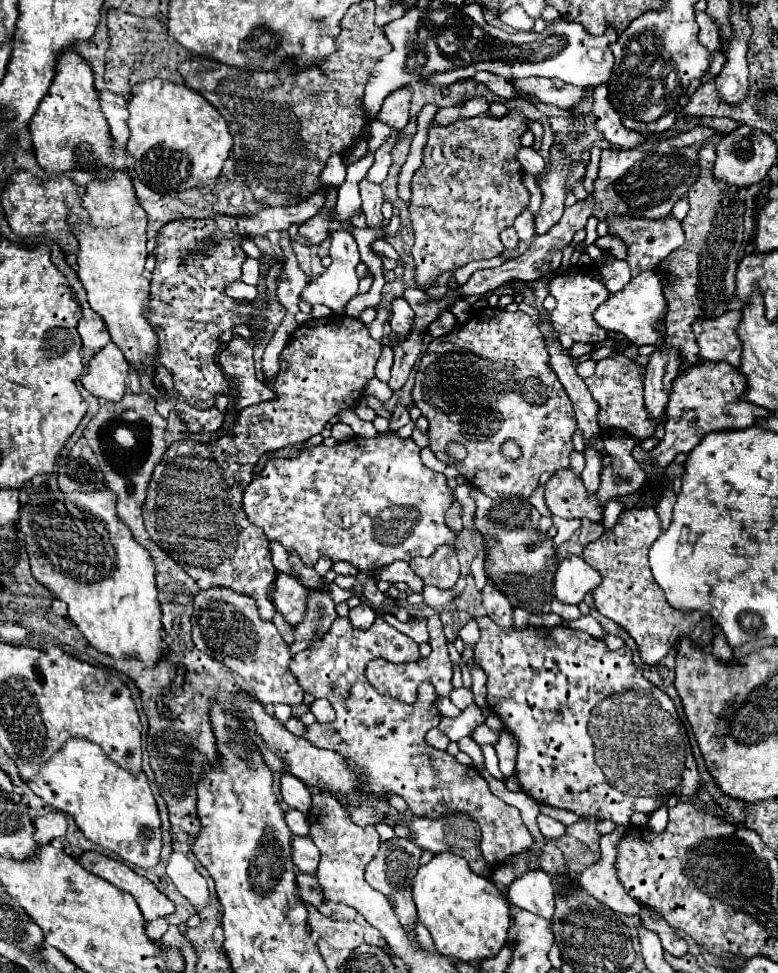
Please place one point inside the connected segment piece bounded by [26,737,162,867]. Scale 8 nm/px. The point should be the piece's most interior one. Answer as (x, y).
(113, 807)

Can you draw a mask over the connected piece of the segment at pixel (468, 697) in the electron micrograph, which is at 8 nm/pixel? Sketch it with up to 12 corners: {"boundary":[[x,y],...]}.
{"boundary":[[452,689],[448,697],[458,709],[472,705],[472,691]]}

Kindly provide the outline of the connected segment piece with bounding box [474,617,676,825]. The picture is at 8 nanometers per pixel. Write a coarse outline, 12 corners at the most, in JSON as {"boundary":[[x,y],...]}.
{"boundary":[[476,617],[490,709],[538,803],[630,825],[588,733],[614,693],[672,699],[628,647]]}

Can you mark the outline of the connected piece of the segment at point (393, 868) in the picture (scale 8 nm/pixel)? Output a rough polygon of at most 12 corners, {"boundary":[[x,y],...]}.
{"boundary":[[410,839],[380,843],[364,879],[386,895],[416,937],[412,877],[420,849]]}

